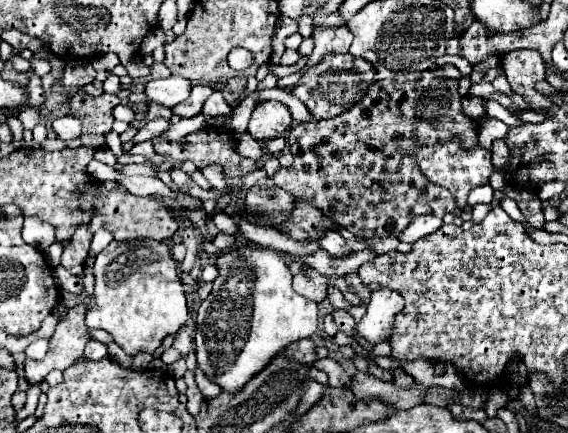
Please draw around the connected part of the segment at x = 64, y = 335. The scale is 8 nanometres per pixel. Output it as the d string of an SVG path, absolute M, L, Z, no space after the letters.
M84 305L72 307L68 311L66 319L62 319L58 323L58 327L50 339L50 349L48 349L46 357L40 361L26 359L24 375L26 375L28 385L42 383L50 371L54 371L54 369L64 371L72 363L76 363L76 359L82 355L86 343L90 341L88 327L84 325L84 315L86 315Z

